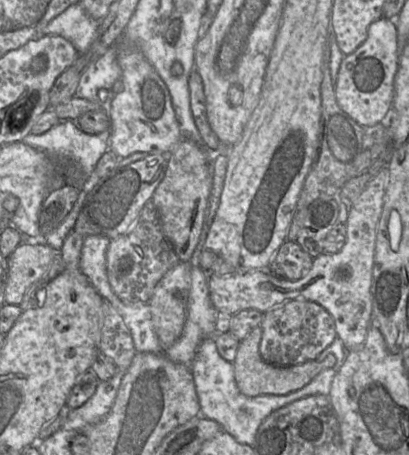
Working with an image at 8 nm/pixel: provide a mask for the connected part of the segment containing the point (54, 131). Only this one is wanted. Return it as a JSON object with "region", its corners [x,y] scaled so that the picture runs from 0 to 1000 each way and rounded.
{"region":[[[161,264],[105,295],[73,292],[54,312],[127,345],[171,352],[225,400],[237,356],[267,327],[269,299],[269,284],[218,297],[181,264]]]}

